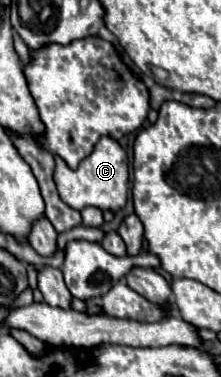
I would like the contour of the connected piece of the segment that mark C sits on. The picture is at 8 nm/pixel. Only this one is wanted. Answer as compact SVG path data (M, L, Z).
M102 136L98 140L98 144L94 146L94 152L84 158L78 166L78 170L72 170L66 166L66 162L62 158L56 156L56 172L54 172L54 180L60 192L60 198L74 210L84 210L88 206L94 206L98 210L110 210L110 212L118 212L126 206L128 200L128 158L124 148L108 138Z

